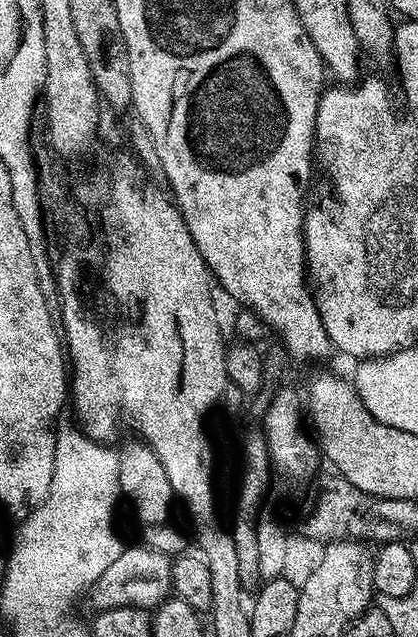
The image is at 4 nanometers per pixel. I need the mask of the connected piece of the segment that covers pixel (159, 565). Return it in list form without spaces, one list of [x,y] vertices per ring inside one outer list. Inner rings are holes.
[[[141,543],[123,548],[119,558],[108,566],[108,571],[96,579],[88,594],[90,605],[94,611],[115,609],[116,607],[132,607],[153,611],[167,600],[172,589],[170,580],[171,558],[165,557],[160,551],[147,549]]]

